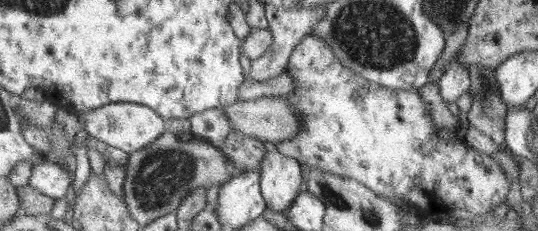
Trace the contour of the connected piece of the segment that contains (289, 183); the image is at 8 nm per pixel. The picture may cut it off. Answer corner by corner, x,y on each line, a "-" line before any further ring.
279,150
267,151
262,165
262,195
266,206
286,213
293,201
304,191
306,178
303,165

